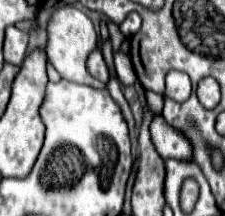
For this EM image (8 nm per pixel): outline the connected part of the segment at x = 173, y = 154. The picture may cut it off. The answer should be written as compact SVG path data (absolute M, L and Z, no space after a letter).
M156 115L150 125L152 141L158 153L164 159L178 159L178 161L192 161L192 145L186 141L186 135L172 125L166 125L162 115Z

